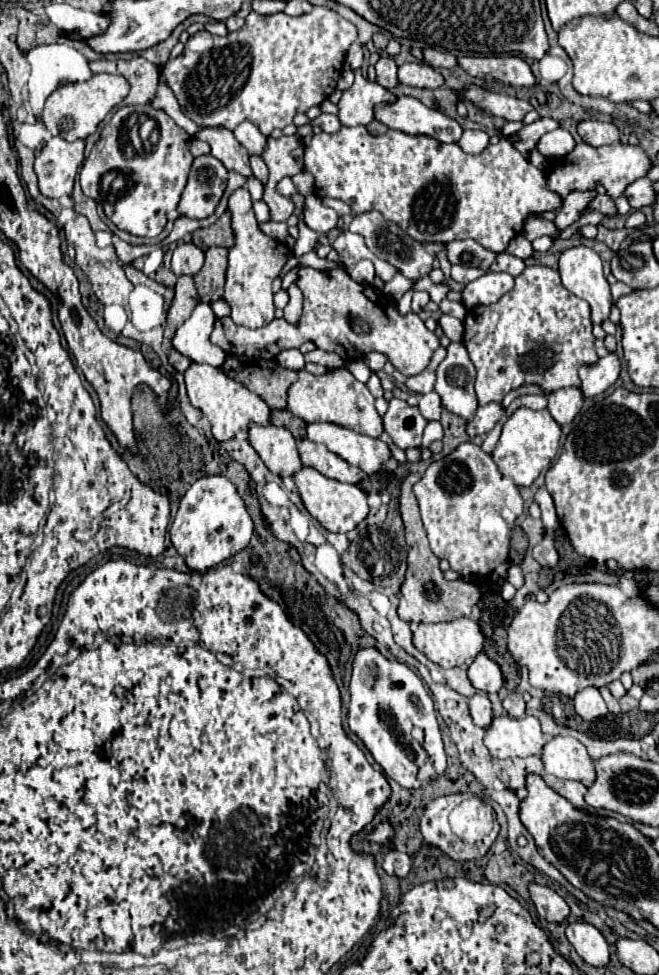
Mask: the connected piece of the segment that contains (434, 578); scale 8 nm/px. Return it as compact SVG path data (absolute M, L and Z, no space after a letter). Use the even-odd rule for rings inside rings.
M410 473L406 481L402 483L402 493L400 493L400 513L402 521L406 527L406 543L408 543L408 571L404 585L400 589L400 607L398 607L398 617L408 623L446 623L446 621L456 621L460 617L468 617L472 607L480 601L480 589L472 583L466 581L446 581L440 567L438 567L438 557L430 551L426 531L420 523L420 511L416 497L412 495L414 483L422 479L420 473Z

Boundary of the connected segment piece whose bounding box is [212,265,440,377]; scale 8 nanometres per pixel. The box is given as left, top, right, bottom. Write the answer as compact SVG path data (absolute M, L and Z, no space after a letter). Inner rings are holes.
M302 265L302 267L298 267L296 285L304 293L304 313L296 325L290 325L284 319L274 319L270 325L264 325L260 329L246 329L246 327L234 325L234 321L230 317L224 317L224 319L216 321L216 327L212 333L212 343L222 347L230 355L246 355L246 357L258 357L258 359L274 359L280 351L298 349L306 341L312 341L318 349L338 353L344 361L364 359L370 351L378 351L378 353L384 353L388 357L388 361L406 377L412 377L412 375L418 375L420 371L424 371L432 359L432 353L440 347L438 337L426 329L424 321L416 313L408 313L402 317L396 311L396 303L390 299L388 299L388 313L386 313L386 305L382 303L382 295L374 287L368 287L364 283L356 283L346 273L344 267L316 271L312 267Z

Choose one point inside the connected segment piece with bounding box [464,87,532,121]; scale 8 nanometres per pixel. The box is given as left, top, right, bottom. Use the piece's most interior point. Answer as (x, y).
(509, 108)

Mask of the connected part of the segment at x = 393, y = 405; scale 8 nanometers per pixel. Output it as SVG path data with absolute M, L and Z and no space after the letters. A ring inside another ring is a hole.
M392 399L384 415L384 431L402 451L410 447L420 447L426 423L428 421L420 415L418 407L410 407L402 399Z

